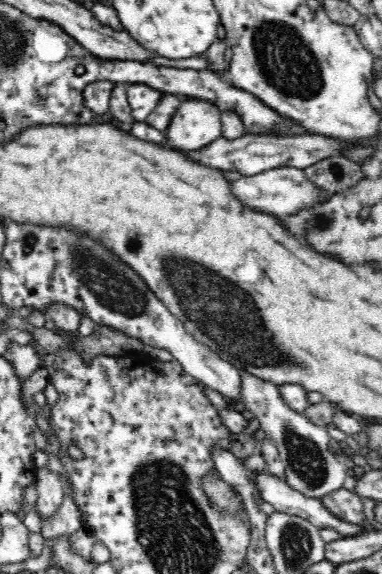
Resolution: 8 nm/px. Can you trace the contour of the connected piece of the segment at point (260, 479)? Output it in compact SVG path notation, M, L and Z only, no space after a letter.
M268 471L257 474L255 488L263 500L272 504L276 512L287 512L301 516L319 529L335 529L341 536L349 536L361 531L361 528L339 520L329 512L320 499L305 496L290 487L286 481L269 474Z

